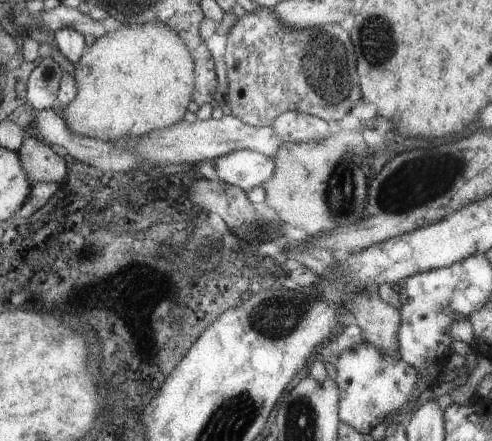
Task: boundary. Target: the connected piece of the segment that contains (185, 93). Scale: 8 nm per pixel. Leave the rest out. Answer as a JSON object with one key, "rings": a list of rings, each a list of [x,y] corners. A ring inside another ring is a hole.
{"rings":[[[149,22],[135,25],[116,26],[116,30],[106,33],[104,36],[98,37],[94,44],[91,44],[76,64],[76,70],[73,74],[77,86],[77,93],[74,100],[65,108],[62,114],[66,124],[70,127],[70,131],[77,135],[85,137],[97,138],[98,140],[109,142],[125,142],[130,138],[138,138],[143,134],[151,133],[153,130],[165,129],[167,126],[183,122],[183,116],[186,114],[187,106],[192,100],[192,95],[196,86],[194,59],[187,47],[187,44],[178,36],[178,33],[164,23]]]}

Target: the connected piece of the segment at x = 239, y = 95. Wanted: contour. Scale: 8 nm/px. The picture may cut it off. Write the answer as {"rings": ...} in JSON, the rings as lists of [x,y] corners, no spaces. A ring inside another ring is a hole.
{"rings":[[[256,7],[254,12],[245,12],[243,16],[237,18],[237,21],[232,26],[227,28],[227,43],[224,60],[228,70],[229,85],[221,85],[220,100],[228,114],[256,128],[271,127],[274,119],[284,111],[296,111],[318,116],[318,118],[322,118],[322,120],[326,120],[326,122],[330,122],[330,120],[340,122],[340,120],[350,112],[350,108],[362,98],[362,96],[360,96],[360,88],[358,88],[358,72],[356,72],[354,45],[352,44],[349,32],[342,28],[340,23],[328,23],[322,26],[318,25],[315,27],[297,29],[287,27],[287,24],[279,19],[279,16],[273,9],[269,9],[268,7]]]}

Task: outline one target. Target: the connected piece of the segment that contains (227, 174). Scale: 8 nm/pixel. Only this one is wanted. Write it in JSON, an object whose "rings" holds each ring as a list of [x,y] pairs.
{"rings":[[[240,149],[216,157],[211,160],[211,164],[220,180],[226,181],[228,184],[235,184],[246,192],[250,191],[253,186],[261,186],[265,180],[268,180],[275,173],[275,160],[272,157],[250,149]]]}

